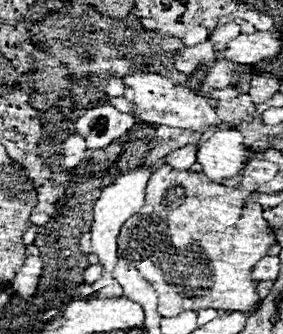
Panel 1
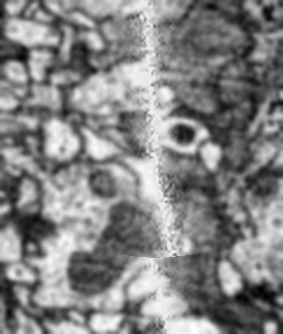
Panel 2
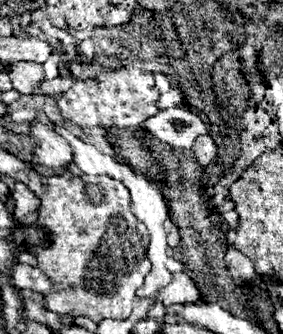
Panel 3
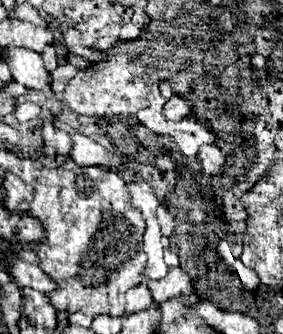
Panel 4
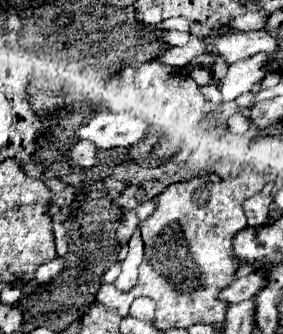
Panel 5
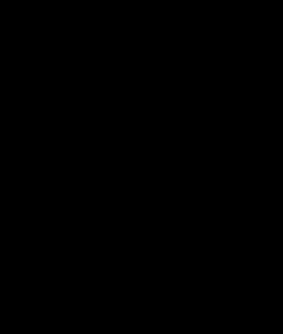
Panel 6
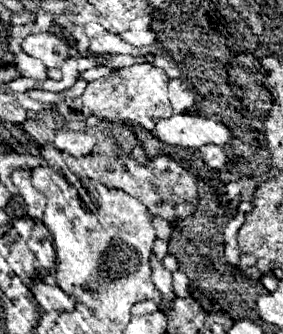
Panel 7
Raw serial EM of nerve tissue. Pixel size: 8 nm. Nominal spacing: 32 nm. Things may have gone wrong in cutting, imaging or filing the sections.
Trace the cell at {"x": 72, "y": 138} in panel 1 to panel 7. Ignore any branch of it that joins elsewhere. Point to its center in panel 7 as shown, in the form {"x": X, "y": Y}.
{"x": 215, "y": 157}

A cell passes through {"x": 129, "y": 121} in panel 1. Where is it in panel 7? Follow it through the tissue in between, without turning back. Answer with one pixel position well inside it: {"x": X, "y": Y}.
{"x": 193, "y": 131}

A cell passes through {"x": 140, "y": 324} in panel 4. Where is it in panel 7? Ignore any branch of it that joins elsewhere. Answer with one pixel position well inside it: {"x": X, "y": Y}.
{"x": 143, "y": 332}

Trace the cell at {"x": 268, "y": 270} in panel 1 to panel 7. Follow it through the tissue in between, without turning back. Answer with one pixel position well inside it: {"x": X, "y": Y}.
{"x": 47, "y": 298}

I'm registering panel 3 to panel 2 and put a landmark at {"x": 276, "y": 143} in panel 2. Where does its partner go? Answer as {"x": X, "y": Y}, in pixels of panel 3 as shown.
{"x": 261, "y": 140}

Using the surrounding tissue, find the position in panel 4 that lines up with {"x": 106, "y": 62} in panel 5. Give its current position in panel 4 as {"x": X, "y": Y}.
{"x": 177, "y": 71}

